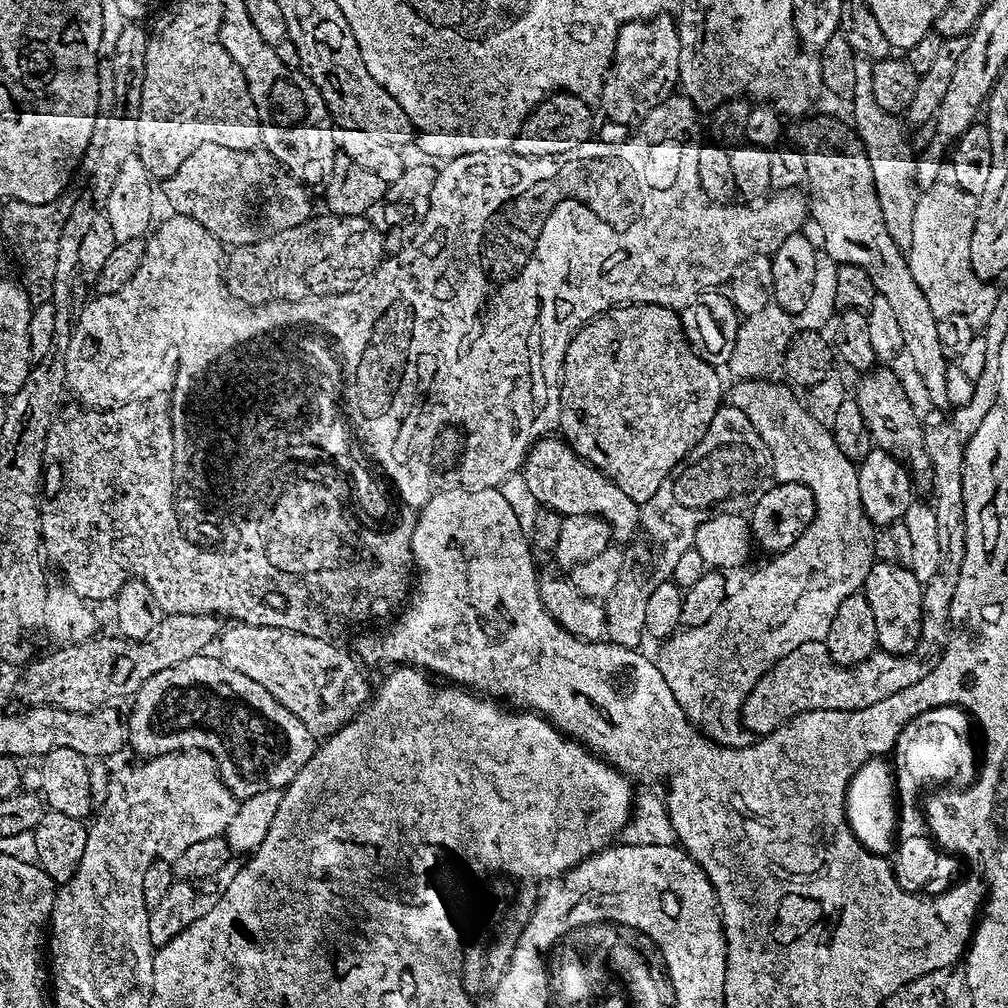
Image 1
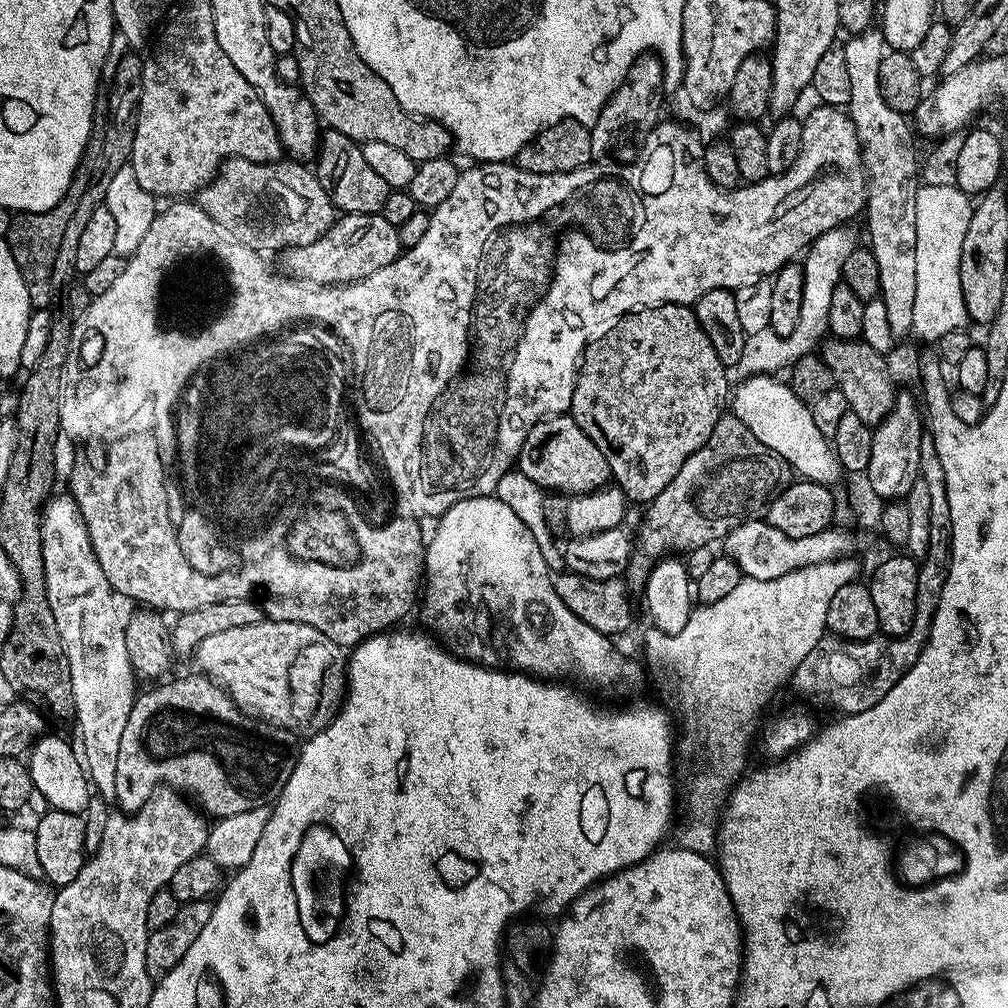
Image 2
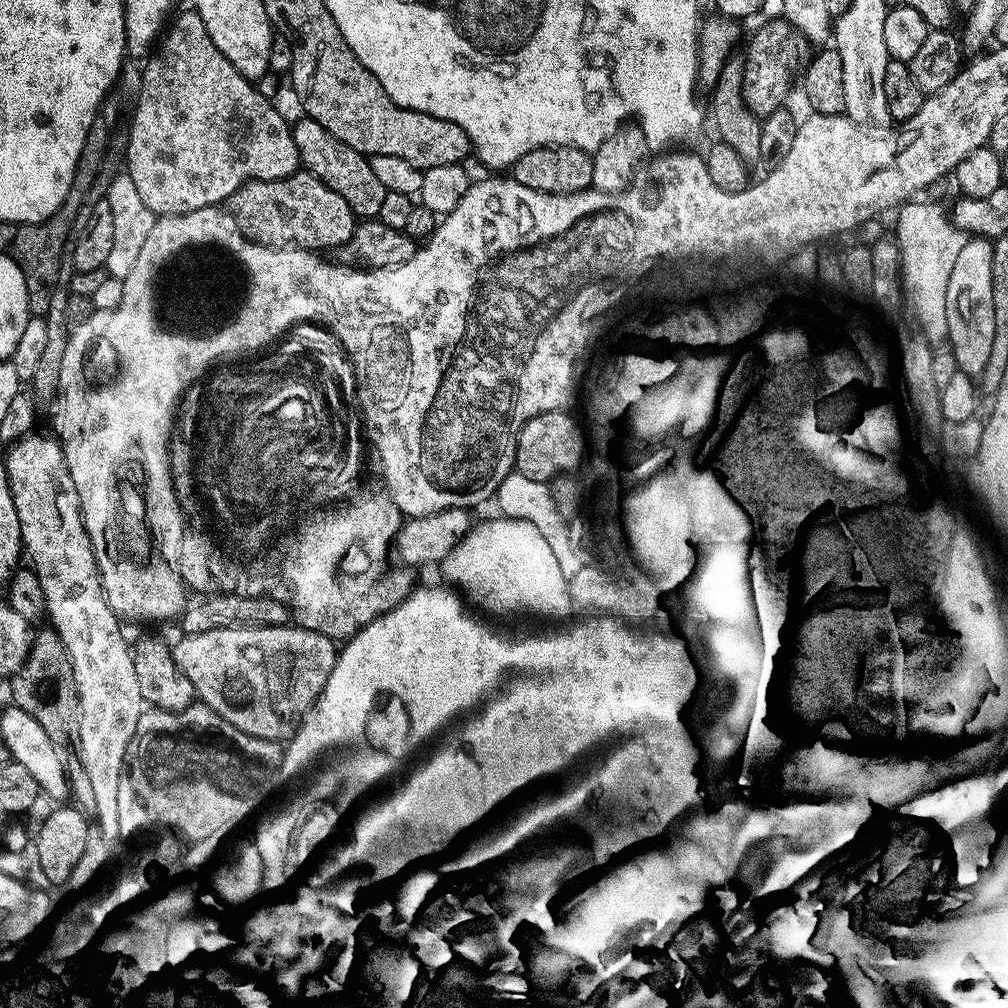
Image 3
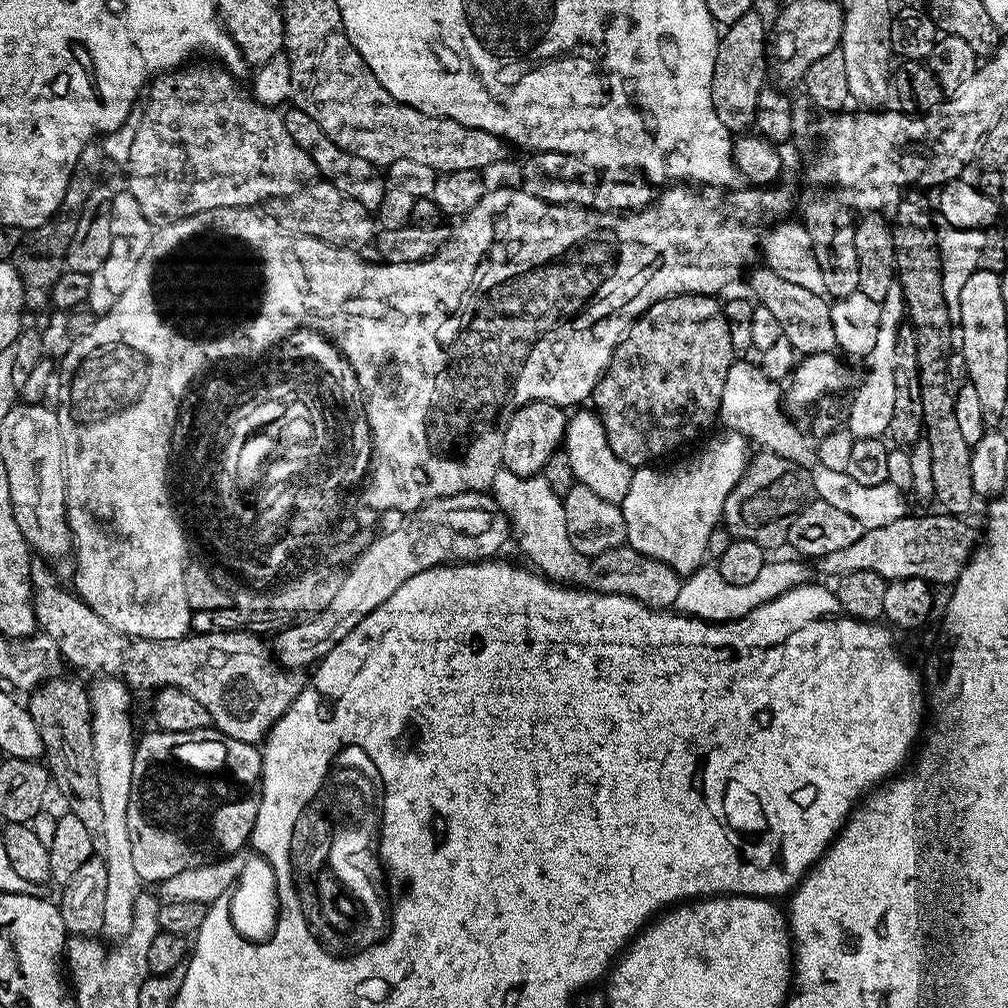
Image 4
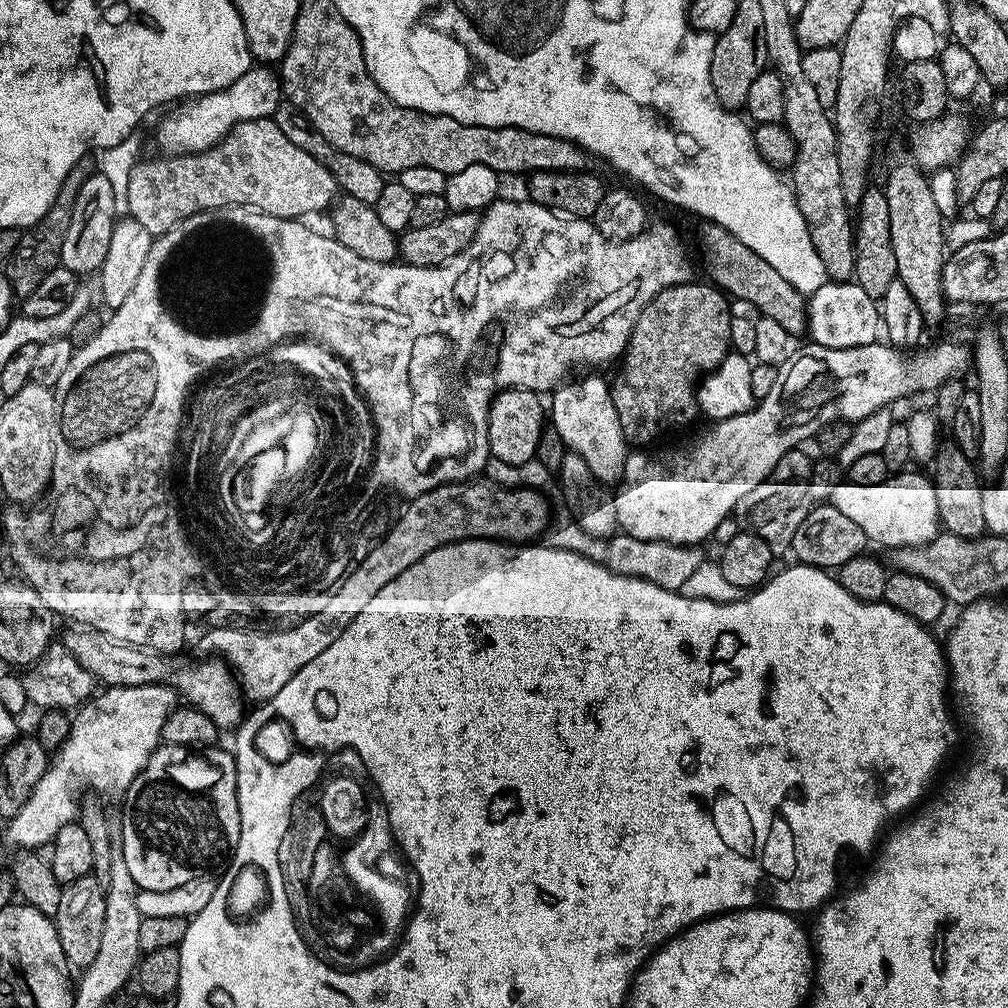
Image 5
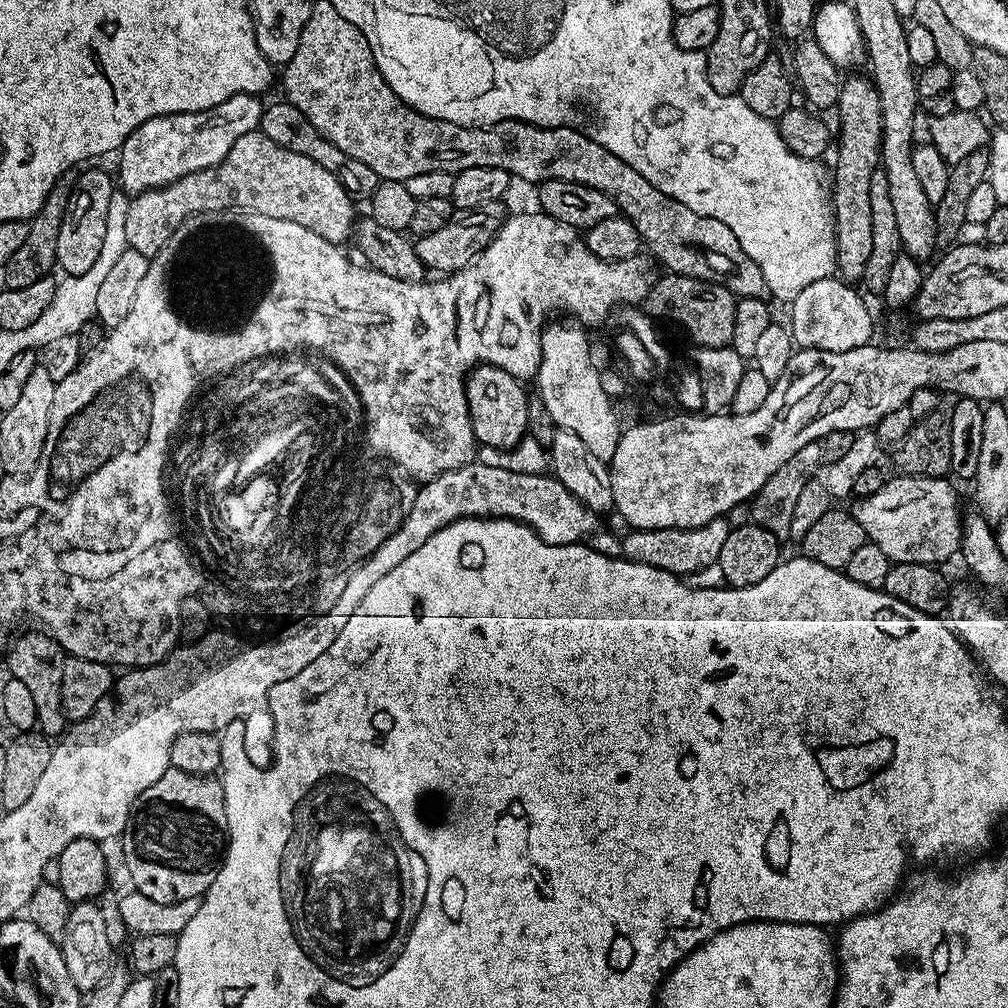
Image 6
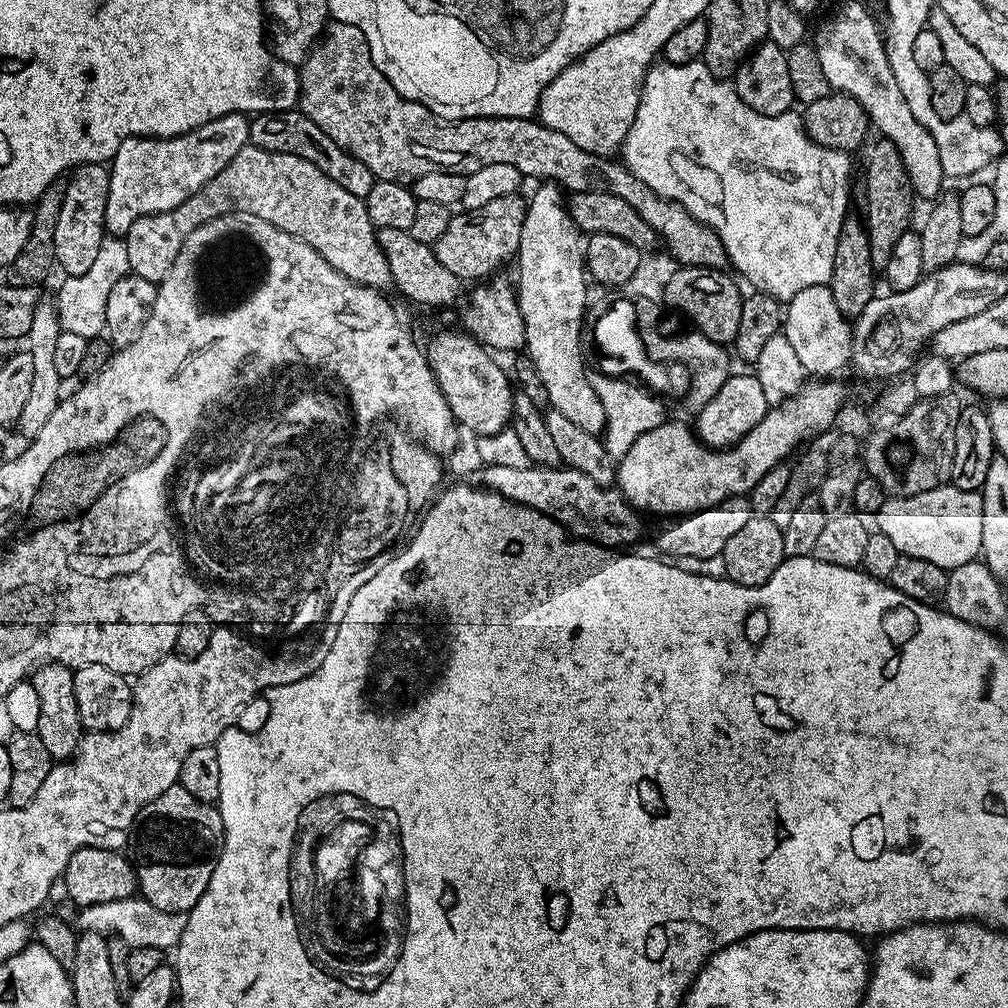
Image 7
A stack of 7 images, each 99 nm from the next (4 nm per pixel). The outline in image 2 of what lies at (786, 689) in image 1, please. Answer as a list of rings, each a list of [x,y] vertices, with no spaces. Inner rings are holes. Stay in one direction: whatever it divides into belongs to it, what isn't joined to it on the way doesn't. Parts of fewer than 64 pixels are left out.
[[[914,616],[912,628],[899,638],[877,634],[871,636],[869,640],[844,640],[841,636],[826,634],[798,662],[798,666],[791,669],[790,684],[796,687],[796,692],[800,696],[805,696],[808,700],[825,700],[828,704],[833,704],[844,714],[859,714],[862,710],[870,710],[918,662],[924,643],[928,641],[928,631],[932,625],[932,620],[924,620],[924,616]]]

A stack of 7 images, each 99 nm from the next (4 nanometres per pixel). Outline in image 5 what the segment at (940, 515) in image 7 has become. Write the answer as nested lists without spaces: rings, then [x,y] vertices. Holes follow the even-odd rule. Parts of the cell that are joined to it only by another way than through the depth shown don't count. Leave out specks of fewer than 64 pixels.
[[[912,471],[897,473],[875,486],[835,483],[830,502],[846,518],[862,526],[873,545],[888,546],[890,550],[925,546],[940,532],[937,495],[927,475],[922,476]]]

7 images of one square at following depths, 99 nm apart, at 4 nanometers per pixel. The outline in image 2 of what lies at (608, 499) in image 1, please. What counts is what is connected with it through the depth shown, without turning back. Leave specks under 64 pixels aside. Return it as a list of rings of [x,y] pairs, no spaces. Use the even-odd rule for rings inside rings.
[[[561,414],[559,416],[548,416],[544,420],[539,420],[528,429],[528,437],[522,442],[520,455],[518,457],[518,470],[530,478],[542,490],[548,492],[558,492],[561,494],[579,494],[582,492],[595,492],[597,488],[603,488],[609,483],[612,471],[606,462],[606,454],[586,438],[582,426],[574,422],[571,414]]]

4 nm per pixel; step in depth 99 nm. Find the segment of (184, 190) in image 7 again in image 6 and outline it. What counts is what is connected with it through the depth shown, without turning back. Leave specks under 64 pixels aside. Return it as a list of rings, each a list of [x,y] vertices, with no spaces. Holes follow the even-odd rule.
[[[231,96],[226,98],[226,102],[210,110],[183,112],[173,116],[155,116],[142,122],[142,126],[134,129],[118,150],[118,157],[120,156],[119,187],[125,193],[139,194],[147,192],[149,188],[164,188],[186,174],[194,174],[198,170],[207,168],[217,168],[226,158],[226,154],[230,154],[230,146],[234,146],[234,142],[238,142],[242,134],[250,134],[259,129],[260,119],[265,109],[265,105],[260,102],[262,102],[260,96]]]

